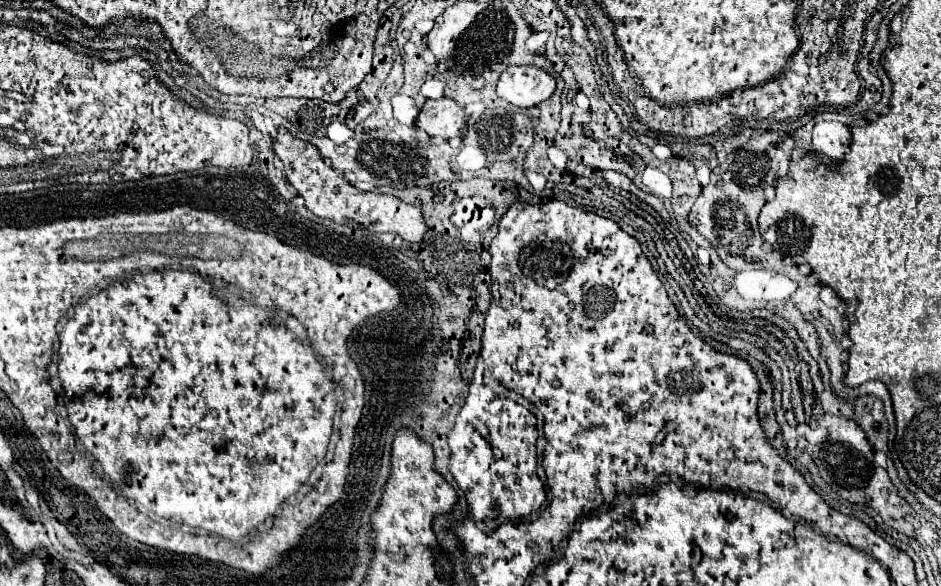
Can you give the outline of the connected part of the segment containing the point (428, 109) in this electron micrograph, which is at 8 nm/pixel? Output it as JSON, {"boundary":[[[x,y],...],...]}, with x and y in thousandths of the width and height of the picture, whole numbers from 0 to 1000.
{"boundary":[[[469,166],[464,172],[460,169],[452,172],[443,200],[443,217],[454,224],[458,234],[471,234],[471,237],[486,234],[490,230],[494,213],[496,213],[494,186],[477,166]]]}

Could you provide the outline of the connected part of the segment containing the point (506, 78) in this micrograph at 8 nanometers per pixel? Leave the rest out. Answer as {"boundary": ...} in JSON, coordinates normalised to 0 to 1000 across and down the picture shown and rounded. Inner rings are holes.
{"boundary":[[[539,114],[528,142],[528,162],[549,183],[566,183],[590,155],[590,131],[571,114]]]}

